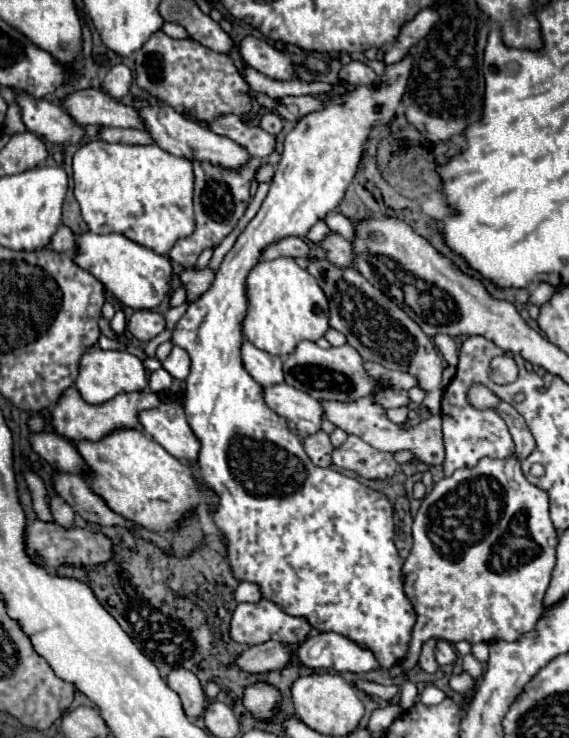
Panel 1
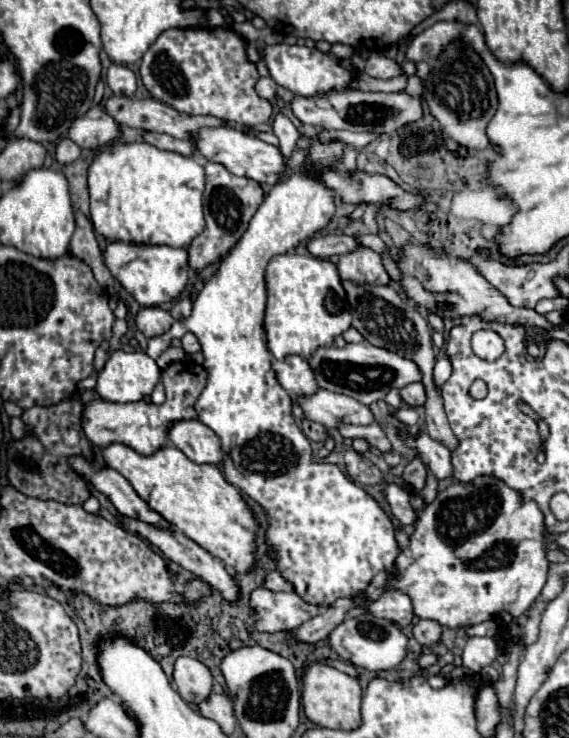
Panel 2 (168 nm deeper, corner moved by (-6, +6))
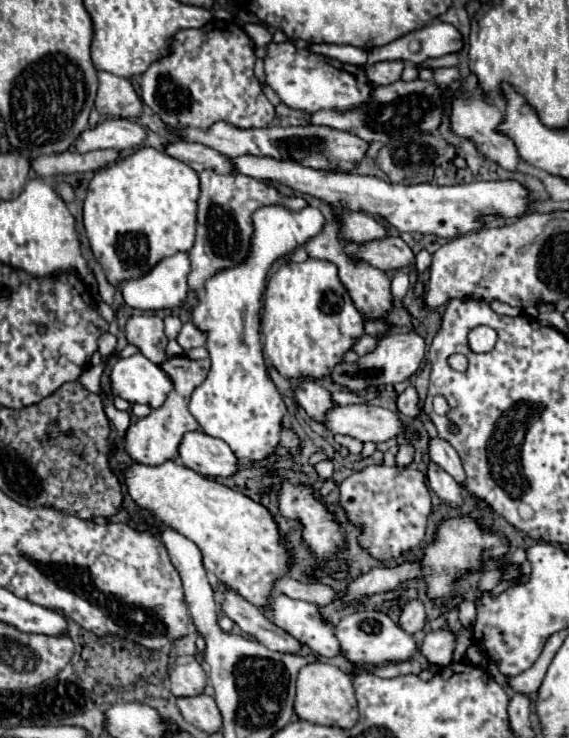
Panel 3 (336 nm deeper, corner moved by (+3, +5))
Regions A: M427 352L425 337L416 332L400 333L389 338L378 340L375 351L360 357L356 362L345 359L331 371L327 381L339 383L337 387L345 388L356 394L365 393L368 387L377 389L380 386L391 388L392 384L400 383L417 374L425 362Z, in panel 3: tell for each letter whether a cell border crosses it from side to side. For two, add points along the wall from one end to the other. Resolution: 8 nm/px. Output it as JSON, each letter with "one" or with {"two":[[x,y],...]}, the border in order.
{"A":"one"}

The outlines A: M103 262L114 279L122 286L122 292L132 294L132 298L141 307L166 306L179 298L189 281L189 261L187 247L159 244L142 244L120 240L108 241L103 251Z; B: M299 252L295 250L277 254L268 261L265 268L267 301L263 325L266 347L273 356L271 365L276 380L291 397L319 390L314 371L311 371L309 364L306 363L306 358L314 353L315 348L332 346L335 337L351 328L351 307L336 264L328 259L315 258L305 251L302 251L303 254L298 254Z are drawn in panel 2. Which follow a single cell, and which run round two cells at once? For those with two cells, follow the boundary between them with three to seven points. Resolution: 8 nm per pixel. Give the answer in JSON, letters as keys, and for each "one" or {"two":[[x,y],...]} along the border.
{"A":"one","B":{"two":[[273,359],[280,359],[289,354],[301,355],[305,359]]}}

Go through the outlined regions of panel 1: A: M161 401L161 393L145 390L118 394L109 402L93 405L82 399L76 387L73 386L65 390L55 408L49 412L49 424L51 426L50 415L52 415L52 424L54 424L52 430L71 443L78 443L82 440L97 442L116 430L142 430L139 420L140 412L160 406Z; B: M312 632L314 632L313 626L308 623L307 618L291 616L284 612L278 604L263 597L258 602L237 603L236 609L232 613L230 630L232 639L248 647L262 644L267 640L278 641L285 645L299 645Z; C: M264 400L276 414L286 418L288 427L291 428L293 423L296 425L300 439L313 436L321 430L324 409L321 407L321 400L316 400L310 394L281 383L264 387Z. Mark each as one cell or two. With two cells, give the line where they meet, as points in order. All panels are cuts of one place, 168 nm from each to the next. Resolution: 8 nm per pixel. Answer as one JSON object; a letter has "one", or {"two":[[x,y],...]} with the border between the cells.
{"A":"one","B":"one","C":"one"}

